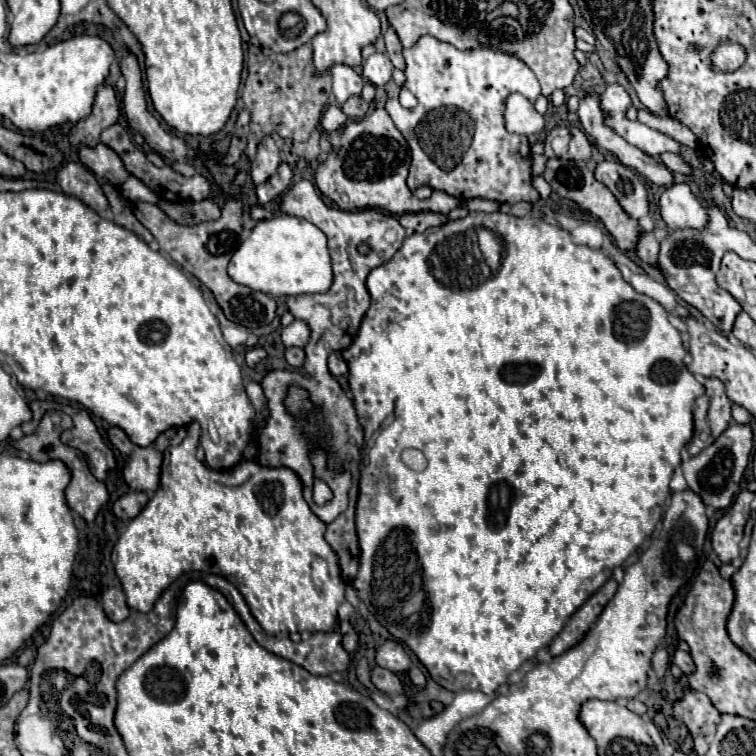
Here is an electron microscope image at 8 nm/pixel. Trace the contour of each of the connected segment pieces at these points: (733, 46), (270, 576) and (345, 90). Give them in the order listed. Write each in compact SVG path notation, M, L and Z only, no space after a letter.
M720 42L710 56L714 72L734 72L744 64L744 60L746 60L744 46L736 42Z
M192 422L188 426L188 436L184 438L184 442L176 448L170 448L164 452L164 464L162 464L162 478L160 478L160 486L156 490L156 494L150 498L150 502L144 506L144 510L128 524L128 528L124 530L124 534L120 536L120 540L116 542L114 550L112 550L112 564L114 570L122 582L126 600L128 600L128 608L138 610L138 612L150 612L154 602L158 600L158 596L184 572L190 570L198 570L198 572L208 572L208 574L216 574L222 576L226 580L232 582L232 576L238 580L238 590L244 596L246 604L250 606L252 616L258 620L258 624L266 630L267 634L276 635L279 633L294 632L330 632L334 622L336 622L336 610L338 606L344 602L344 590L346 584L340 576L340 566L338 566L338 556L336 552L330 548L330 544L324 540L324 530L326 524L310 510L310 506L306 504L304 496L302 496L302 482L300 478L290 470L290 468L266 468L260 466L256 462L248 462L248 460L240 460L240 464L236 464L230 470L224 472L216 472L208 466L204 466L198 458L196 458L196 446L198 446L198 434L200 434L200 426L196 422Z
M336 64L336 66L332 66L330 74L332 74L332 92L338 100L338 104L344 104L350 96L360 96L364 80L354 68Z

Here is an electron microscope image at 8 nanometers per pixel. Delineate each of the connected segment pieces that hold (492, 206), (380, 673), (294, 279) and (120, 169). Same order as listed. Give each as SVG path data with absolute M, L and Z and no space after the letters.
M472 198L466 202L468 210L476 210L476 212L496 212L500 208L498 202L494 200L484 200L484 198Z
M376 666L374 670L372 670L372 682L374 682L374 686L378 688L378 690L382 690L382 692L386 692L386 694L404 694L404 686L402 686L402 682L400 682L400 678L394 674L394 672L390 672L390 670L386 670L386 668L380 668L380 666Z
M290 214L262 220L232 256L228 274L234 282L270 296L328 292L332 286L332 264L326 234L312 222Z
M102 142L96 148L80 146L78 156L80 156L80 162L94 172L96 178L104 178L106 182L124 182L130 176L120 156Z

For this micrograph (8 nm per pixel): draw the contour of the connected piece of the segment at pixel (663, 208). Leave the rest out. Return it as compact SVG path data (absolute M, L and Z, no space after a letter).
M674 184L660 196L660 212L670 230L676 228L704 228L708 212L692 194L688 184Z

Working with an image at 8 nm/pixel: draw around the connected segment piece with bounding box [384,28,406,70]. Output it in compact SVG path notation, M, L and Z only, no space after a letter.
M392 28L386 30L384 42L386 42L386 54L388 54L388 58L392 60L392 64L394 64L398 70L404 70L406 64L404 64L404 58L402 58L402 44L400 44L400 40L398 40L398 34L396 34Z

